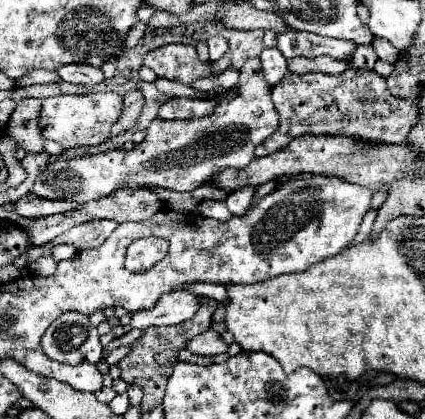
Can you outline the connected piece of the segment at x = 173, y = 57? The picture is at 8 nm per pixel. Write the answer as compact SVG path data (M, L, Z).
M162 46L162 50L152 50L144 56L144 66L152 68L158 76L182 84L192 84L210 74L210 64L198 60L194 46Z

